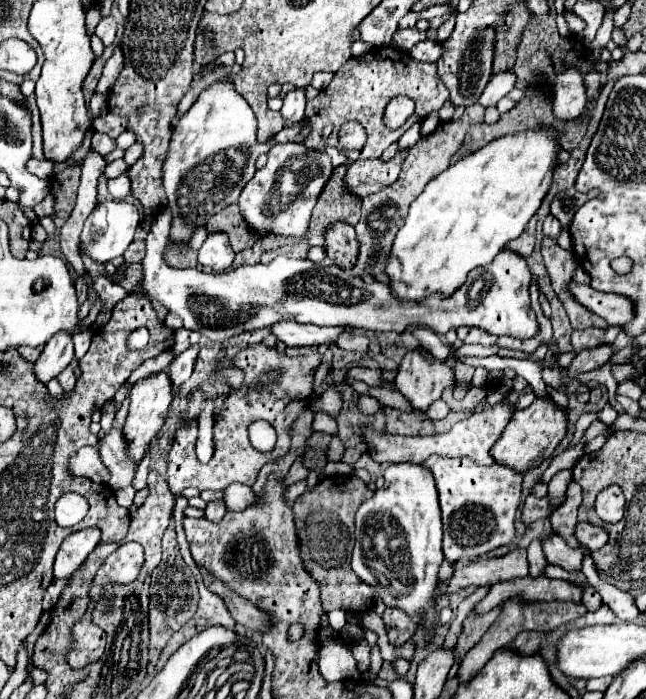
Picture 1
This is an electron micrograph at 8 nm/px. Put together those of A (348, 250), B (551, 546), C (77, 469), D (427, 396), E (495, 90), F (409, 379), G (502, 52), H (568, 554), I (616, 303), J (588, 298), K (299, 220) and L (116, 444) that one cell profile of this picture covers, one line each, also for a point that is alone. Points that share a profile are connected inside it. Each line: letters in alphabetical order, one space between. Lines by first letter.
A
B H
C
D F
E
G
I J
K
L

